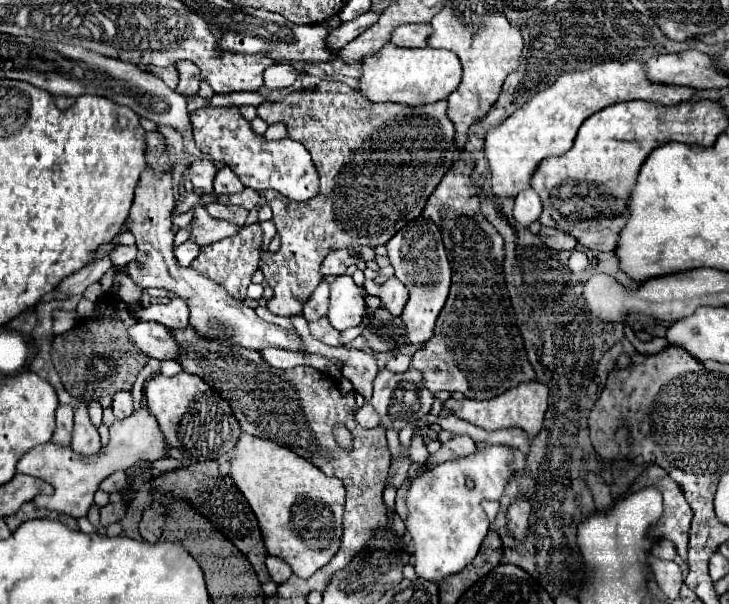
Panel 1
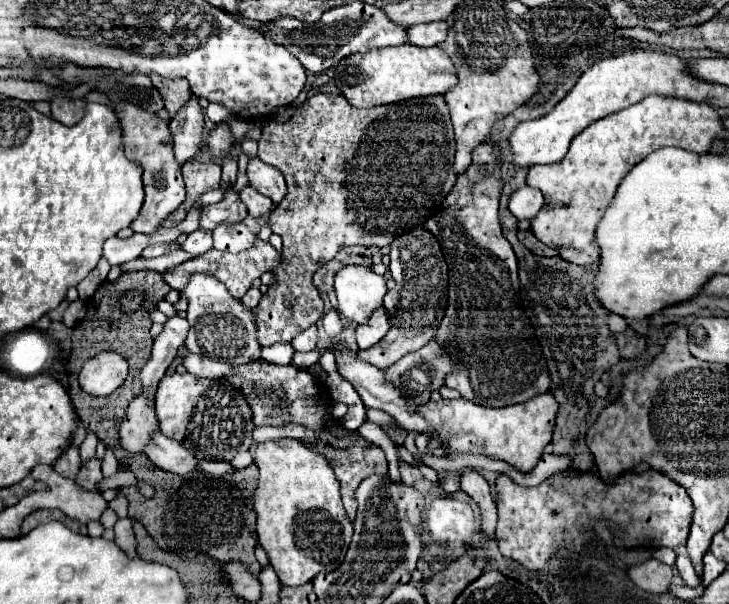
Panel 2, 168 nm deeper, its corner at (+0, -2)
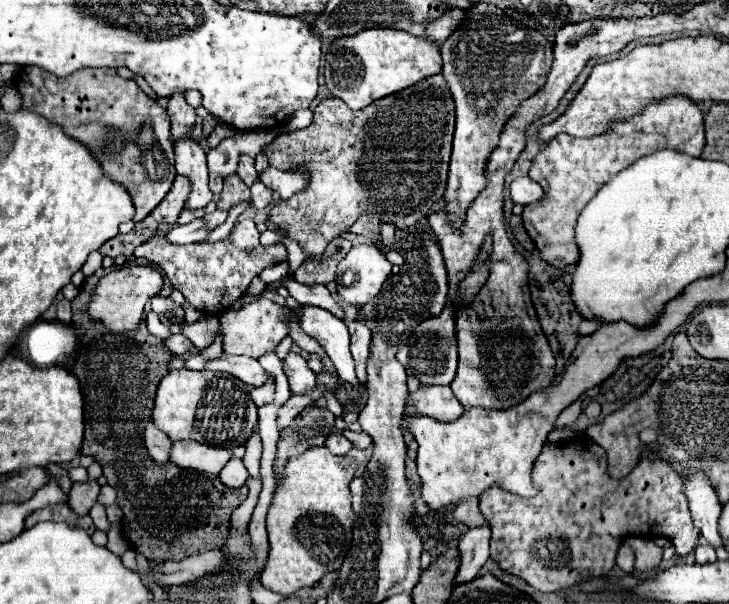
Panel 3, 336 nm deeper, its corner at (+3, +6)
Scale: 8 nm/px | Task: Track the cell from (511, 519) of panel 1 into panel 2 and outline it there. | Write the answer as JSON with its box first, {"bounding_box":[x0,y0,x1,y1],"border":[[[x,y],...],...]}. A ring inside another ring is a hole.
{"bounding_box":[496,470,700,588],"border":[[[658,470],[628,472],[616,484],[602,484],[594,474],[578,474],[576,478],[554,474],[540,486],[524,488],[514,484],[506,474],[496,480],[498,490],[498,528],[496,538],[500,552],[528,570],[540,572],[546,568],[546,560],[556,554],[560,546],[580,550],[586,544],[586,530],[592,528],[594,518],[604,518],[618,524],[624,532],[622,538],[614,538],[616,546],[638,548],[640,544],[660,548],[668,546],[676,552],[676,568],[686,586],[696,588],[700,578],[694,572],[686,550],[686,538],[692,520],[692,500],[686,490],[664,476]]]}

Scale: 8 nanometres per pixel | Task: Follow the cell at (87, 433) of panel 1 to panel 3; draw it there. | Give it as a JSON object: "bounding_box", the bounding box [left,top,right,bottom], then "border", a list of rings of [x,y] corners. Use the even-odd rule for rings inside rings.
{"bounding_box":[67,480,99,516],"border":[[[87,480],[85,484],[73,484],[67,504],[77,516],[87,516],[91,506],[97,502],[97,494],[99,494],[99,484],[95,480]]]}

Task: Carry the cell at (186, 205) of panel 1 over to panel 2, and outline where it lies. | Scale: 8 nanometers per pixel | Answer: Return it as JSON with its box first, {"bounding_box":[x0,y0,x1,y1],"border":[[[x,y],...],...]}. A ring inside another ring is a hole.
{"bounding_box":[168,162,220,228],"border":[[[186,162],[182,166],[182,174],[186,184],[186,200],[178,206],[174,216],[168,216],[168,228],[176,226],[186,218],[186,214],[194,206],[194,200],[200,194],[208,190],[218,190],[220,186],[220,166],[216,162]]]}

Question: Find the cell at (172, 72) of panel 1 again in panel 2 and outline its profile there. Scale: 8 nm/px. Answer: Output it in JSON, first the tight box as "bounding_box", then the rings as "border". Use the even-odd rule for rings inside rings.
{"bounding_box":[152,74,190,116],"border":[[[152,74],[152,82],[158,86],[158,90],[162,92],[164,100],[166,100],[166,110],[170,116],[174,116],[174,112],[190,98],[190,86],[186,78],[162,78],[158,74]]]}

